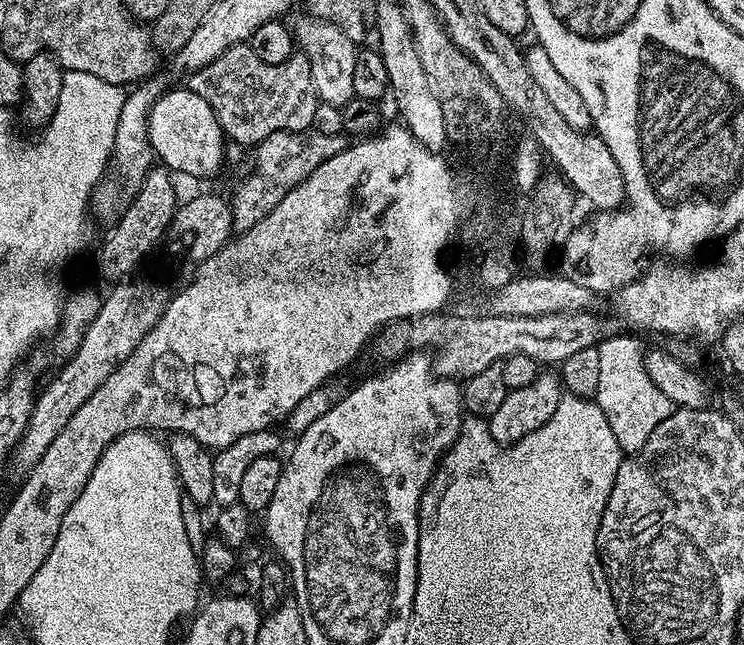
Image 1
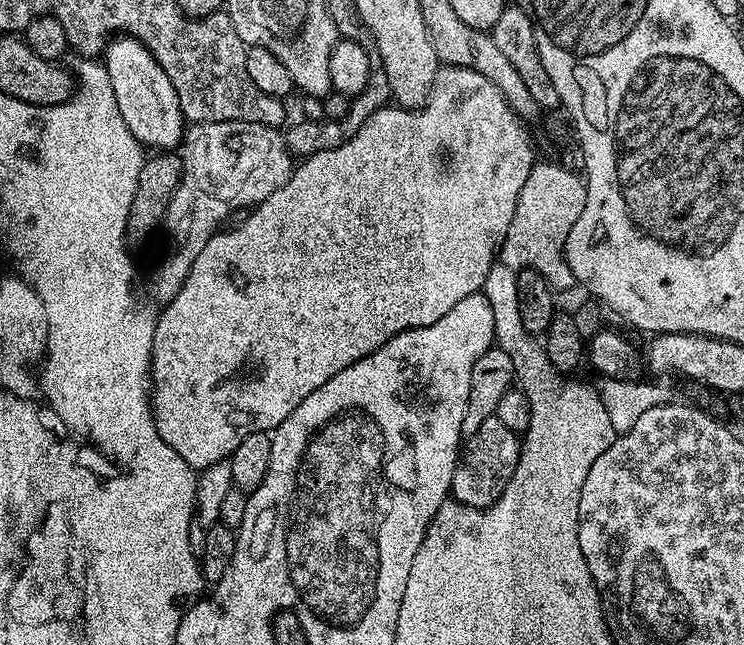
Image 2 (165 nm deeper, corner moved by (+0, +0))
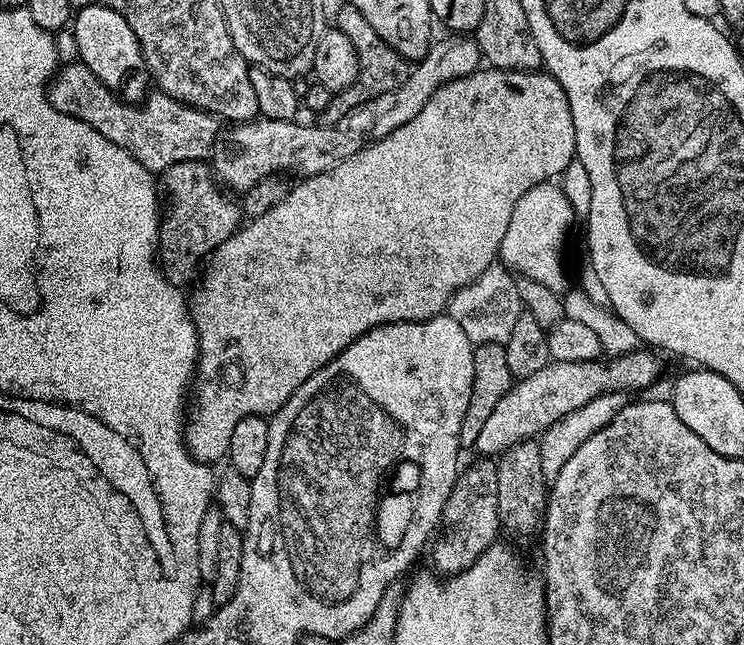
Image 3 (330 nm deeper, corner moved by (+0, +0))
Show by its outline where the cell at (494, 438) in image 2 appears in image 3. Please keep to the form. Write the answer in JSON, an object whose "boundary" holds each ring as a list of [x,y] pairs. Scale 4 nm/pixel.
{"boundary":[[[480,458],[477,461],[477,464],[470,465],[465,472],[463,469],[457,475],[456,484],[450,490],[450,498],[446,498],[446,506],[442,517],[442,531],[439,533],[439,536],[441,535],[440,541],[438,541],[438,536],[435,543],[431,545],[431,548],[433,547],[432,564],[437,568],[435,571],[444,578],[457,576],[462,570],[474,566],[474,562],[478,562],[480,555],[492,544],[497,543],[499,536],[496,535],[501,535],[502,532],[500,515],[498,514],[498,470],[496,464],[488,458]]]}

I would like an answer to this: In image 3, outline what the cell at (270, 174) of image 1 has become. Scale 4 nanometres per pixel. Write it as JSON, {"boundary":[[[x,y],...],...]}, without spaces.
{"boundary":[[[344,2],[337,10],[334,26],[342,34],[346,34],[346,38],[350,38],[358,54],[358,78],[350,86],[346,86],[346,90],[333,95],[326,113],[329,124],[338,122],[338,118],[342,118],[350,110],[360,108],[362,102],[370,102],[370,98],[378,98],[378,94],[386,94],[386,90],[402,86],[410,71],[410,62],[406,57],[395,52],[386,42],[382,42],[382,38],[378,38],[377,32],[374,31],[374,26],[370,26],[370,22],[362,18],[362,10],[358,10],[352,3]]]}

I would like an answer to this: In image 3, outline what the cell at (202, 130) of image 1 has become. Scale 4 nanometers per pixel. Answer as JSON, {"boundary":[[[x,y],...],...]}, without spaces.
{"boundary":[[[93,2],[79,9],[70,24],[72,36],[76,39],[76,52],[79,63],[87,66],[121,100],[139,102],[150,91],[150,77],[138,38],[130,30],[130,22],[122,14]]]}

